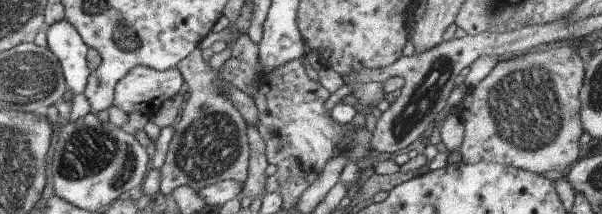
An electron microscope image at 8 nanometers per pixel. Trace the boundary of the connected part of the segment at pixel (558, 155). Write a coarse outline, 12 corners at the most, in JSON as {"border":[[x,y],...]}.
{"border":[[504,57],[459,102],[464,164],[567,173],[585,61]]}

